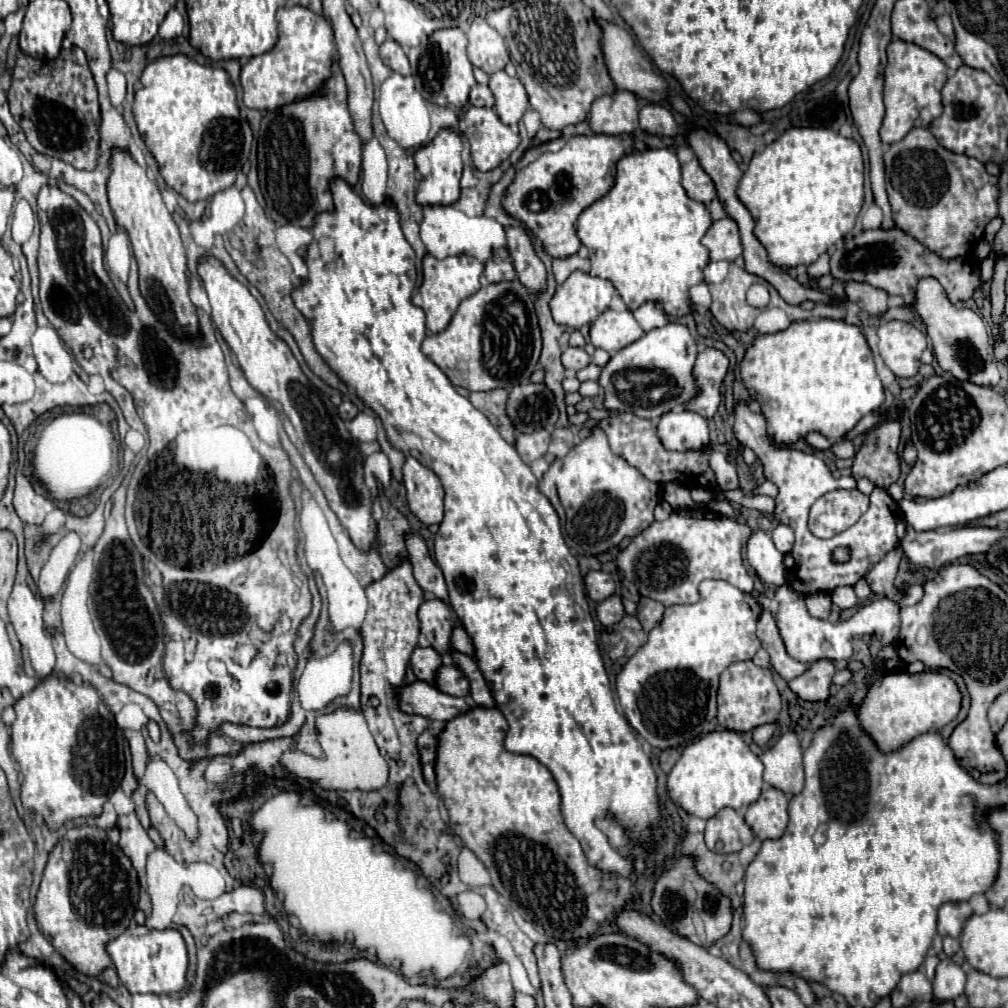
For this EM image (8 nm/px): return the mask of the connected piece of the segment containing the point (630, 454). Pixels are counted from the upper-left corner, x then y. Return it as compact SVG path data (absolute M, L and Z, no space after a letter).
M621 412L617 416L609 416L599 422L599 428L607 434L609 446L617 456L623 456L631 466L639 468L645 478L651 482L677 482L685 488L709 488L713 496L719 494L719 484L715 478L715 472L709 466L709 448L701 450L685 450L685 452L671 452L667 450L659 436L657 436L657 424L653 420L645 420L639 416L633 416L631 412Z

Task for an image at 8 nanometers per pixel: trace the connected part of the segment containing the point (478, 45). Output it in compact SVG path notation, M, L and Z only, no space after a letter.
M475 16L467 32L467 38L469 38L467 54L473 66L481 68L487 74L505 68L505 64L509 62L509 52L505 48L503 38L497 34L495 28L487 24L485 18Z

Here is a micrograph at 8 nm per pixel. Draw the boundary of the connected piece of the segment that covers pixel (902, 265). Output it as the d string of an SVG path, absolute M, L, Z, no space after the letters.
M877 228L867 230L859 236L849 236L839 244L835 254L831 254L831 274L843 282L867 282L875 288L885 290L889 296L907 296L913 286L917 286L923 278L937 278L945 288L945 294L951 302L961 302L973 298L977 290L983 290L981 268L971 256L957 256L953 260L945 260L937 256L937 252L929 252L921 242L913 240L901 228Z

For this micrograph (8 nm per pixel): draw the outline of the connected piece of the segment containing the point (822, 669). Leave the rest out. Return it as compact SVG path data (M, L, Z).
M817 660L817 662L811 662L801 676L793 678L789 682L789 688L803 700L811 700L811 702L827 700L833 674L835 674L835 668L831 660Z

